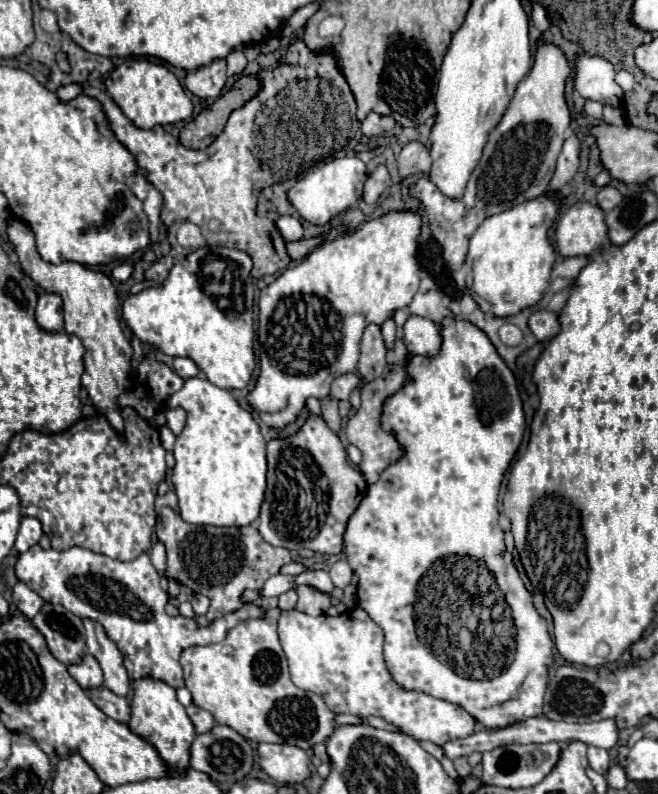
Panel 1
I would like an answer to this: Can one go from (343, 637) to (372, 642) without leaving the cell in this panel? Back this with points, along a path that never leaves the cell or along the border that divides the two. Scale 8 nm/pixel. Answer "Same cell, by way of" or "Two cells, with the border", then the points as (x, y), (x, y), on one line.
Same cell, by way of (357, 648)

